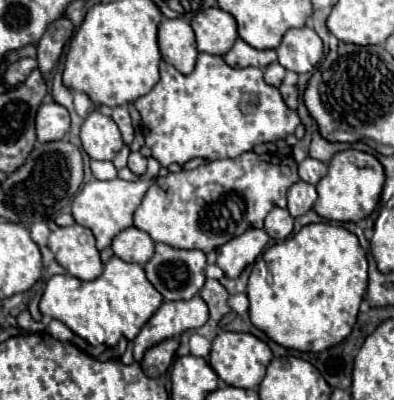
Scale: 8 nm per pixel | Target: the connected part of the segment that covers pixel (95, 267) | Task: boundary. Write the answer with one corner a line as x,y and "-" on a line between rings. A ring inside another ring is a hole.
72,224
72,226
64,226
64,228
54,228
50,238
48,238
48,248
52,250
52,254
56,256
56,262
60,266
64,266
72,276
80,278
80,280
94,280
102,274
102,260
100,260
100,252
96,250
96,240
94,234
80,224

